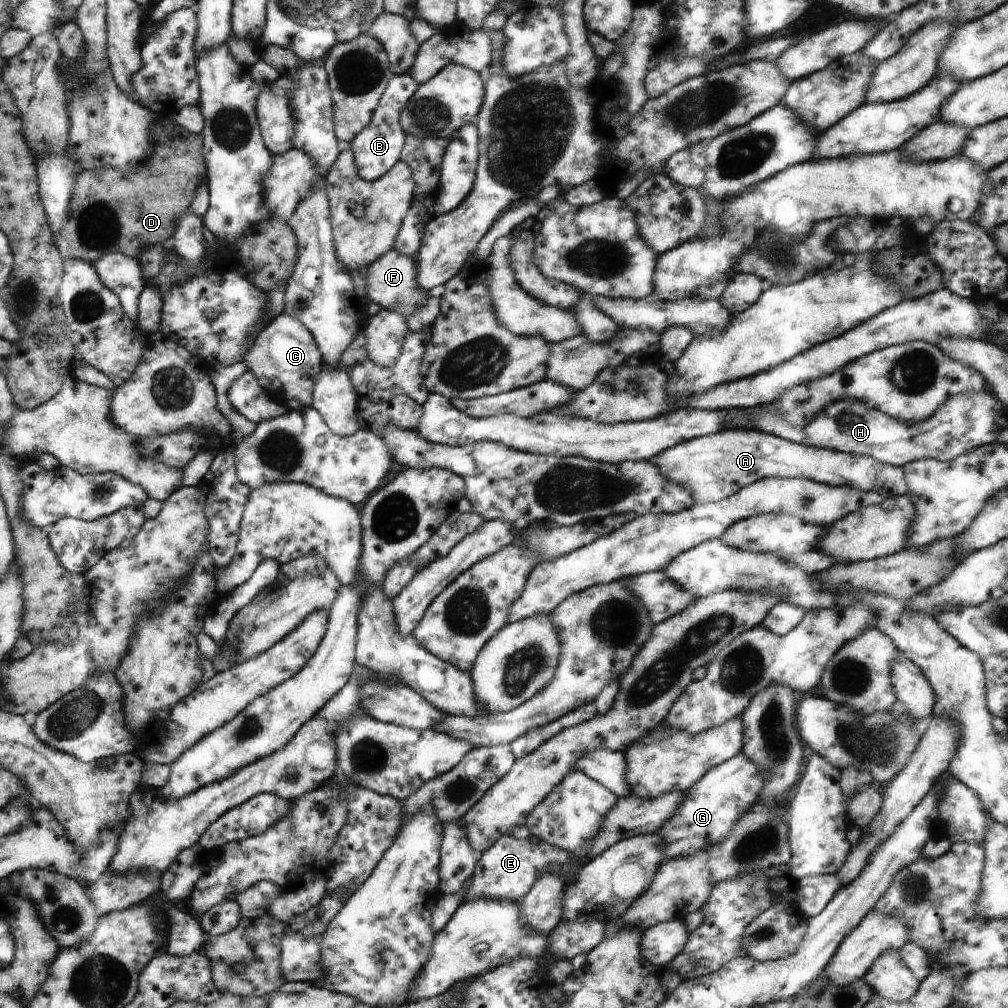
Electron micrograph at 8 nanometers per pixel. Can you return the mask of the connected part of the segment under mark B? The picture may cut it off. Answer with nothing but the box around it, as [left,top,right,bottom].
[348,72,420,182]

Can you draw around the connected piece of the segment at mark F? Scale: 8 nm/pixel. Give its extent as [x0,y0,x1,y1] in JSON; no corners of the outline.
[367,248,430,318]

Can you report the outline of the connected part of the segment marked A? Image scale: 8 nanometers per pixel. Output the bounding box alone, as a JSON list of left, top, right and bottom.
[652,429,906,503]

